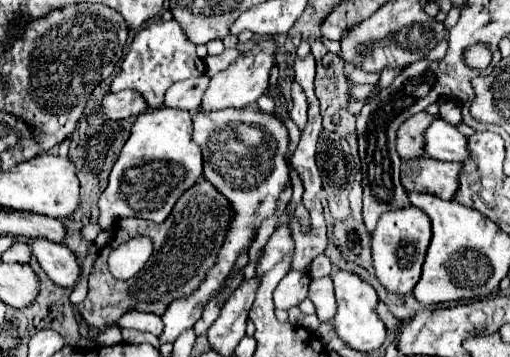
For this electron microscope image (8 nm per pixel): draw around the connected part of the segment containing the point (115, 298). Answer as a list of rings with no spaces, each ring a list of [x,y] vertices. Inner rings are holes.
[[[200,179],[182,193],[180,201],[176,201],[164,223],[144,221],[140,217],[121,218],[118,227],[114,229],[114,241],[100,251],[100,257],[94,261],[94,267],[88,275],[88,295],[78,307],[84,321],[90,327],[102,331],[116,325],[116,321],[128,311],[148,311],[162,315],[170,301],[192,293],[196,285],[202,283],[206,271],[216,261],[216,253],[224,241],[230,217],[232,211],[228,201],[206,179]],[[138,235],[148,235],[154,241],[154,253],[150,255],[146,267],[132,279],[114,279],[106,263],[110,249]]]

